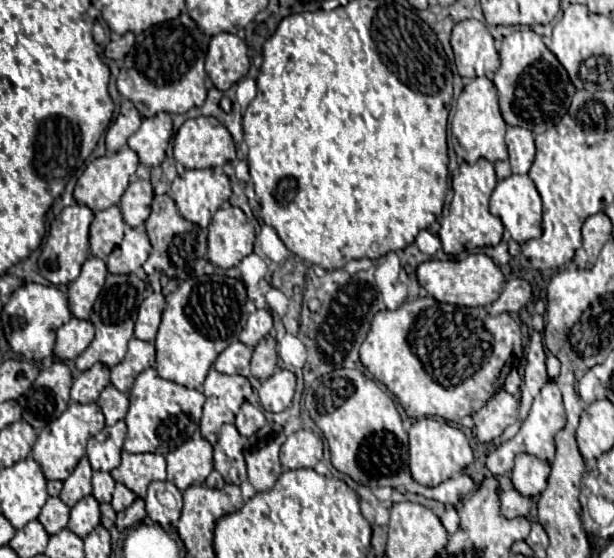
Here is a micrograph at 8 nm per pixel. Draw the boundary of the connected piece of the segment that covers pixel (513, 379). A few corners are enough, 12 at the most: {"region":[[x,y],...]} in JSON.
{"region":[[513,367],[507,375],[503,388],[519,396],[522,378]]}

